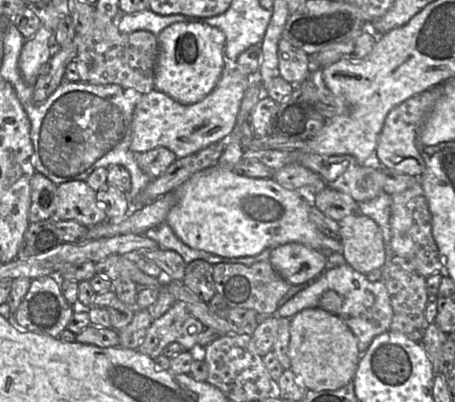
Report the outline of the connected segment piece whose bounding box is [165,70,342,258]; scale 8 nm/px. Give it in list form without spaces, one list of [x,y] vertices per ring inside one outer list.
[[[259,70],[249,75],[248,79],[249,88],[242,101],[227,147],[214,166],[195,173],[172,191],[175,203],[165,223],[190,248],[221,257],[255,256],[267,247],[277,247],[291,242],[313,249],[326,246],[334,253],[342,253],[339,240],[327,237],[312,224],[309,219],[311,205],[295,190],[283,188],[274,179],[250,178],[233,170],[243,155],[240,127],[245,121],[251,121],[251,114],[258,102],[269,97],[262,84]]]

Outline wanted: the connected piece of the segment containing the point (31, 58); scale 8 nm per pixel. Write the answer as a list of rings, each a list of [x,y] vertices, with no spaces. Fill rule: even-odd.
[[[41,25],[31,38],[26,39],[21,49],[18,68],[23,80],[29,85],[34,85],[41,68],[52,56],[52,36],[53,32]]]

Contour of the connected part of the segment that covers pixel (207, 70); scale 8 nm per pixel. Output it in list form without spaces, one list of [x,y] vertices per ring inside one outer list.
[[[179,22],[158,35],[158,59],[155,68],[155,89],[183,105],[205,99],[217,86],[225,68],[226,34],[200,22]]]

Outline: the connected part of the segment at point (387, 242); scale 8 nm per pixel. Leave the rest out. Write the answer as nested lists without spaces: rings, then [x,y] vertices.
[[[383,191],[372,200],[357,203],[360,213],[373,219],[380,227],[383,234],[386,263],[389,263],[395,255],[391,247],[390,228],[392,196]]]

